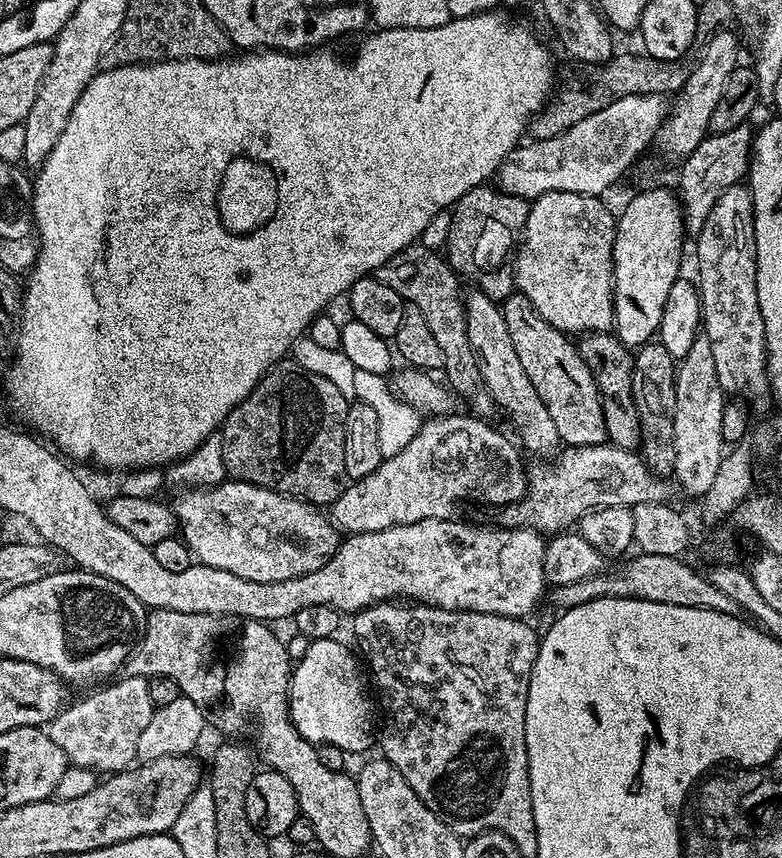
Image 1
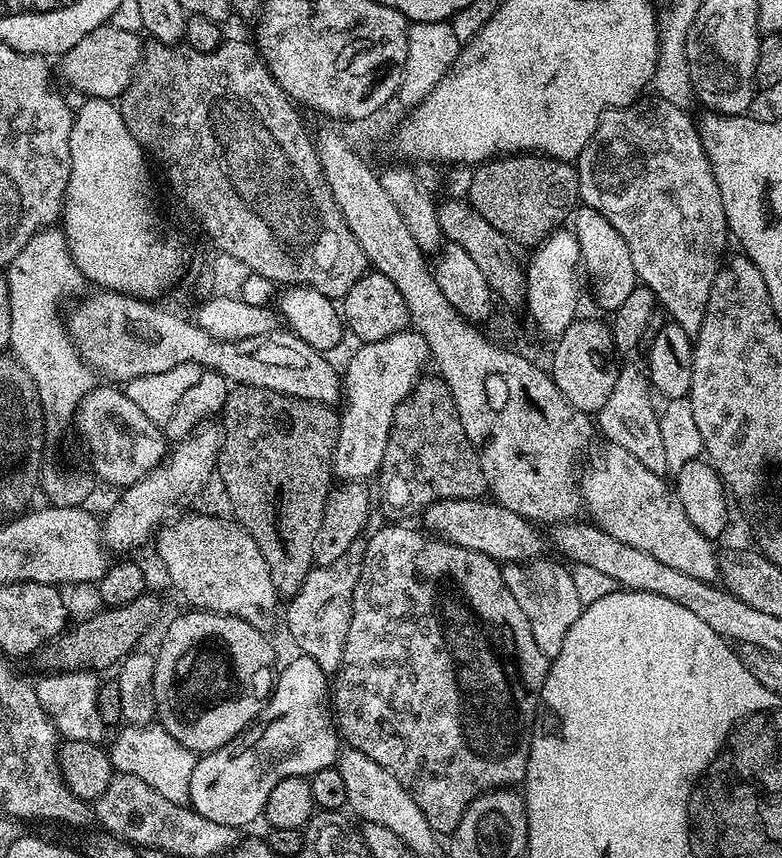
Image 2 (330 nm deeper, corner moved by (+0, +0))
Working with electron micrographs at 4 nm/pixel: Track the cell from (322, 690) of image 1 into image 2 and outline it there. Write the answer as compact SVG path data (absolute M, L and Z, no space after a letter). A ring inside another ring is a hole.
M296 654L285 668L283 665L279 669L272 694L257 714L254 726L234 737L231 744L222 746L216 752L203 753L197 759L194 774L190 774L188 804L192 811L202 814L202 818L210 822L222 822L231 828L247 829L247 824L263 817L266 798L270 798L270 790L274 790L274 786L278 786L282 778L307 778L318 770L331 768L337 763L341 751L342 740L330 707L329 677L318 666L318 662L314 662L314 658Z

